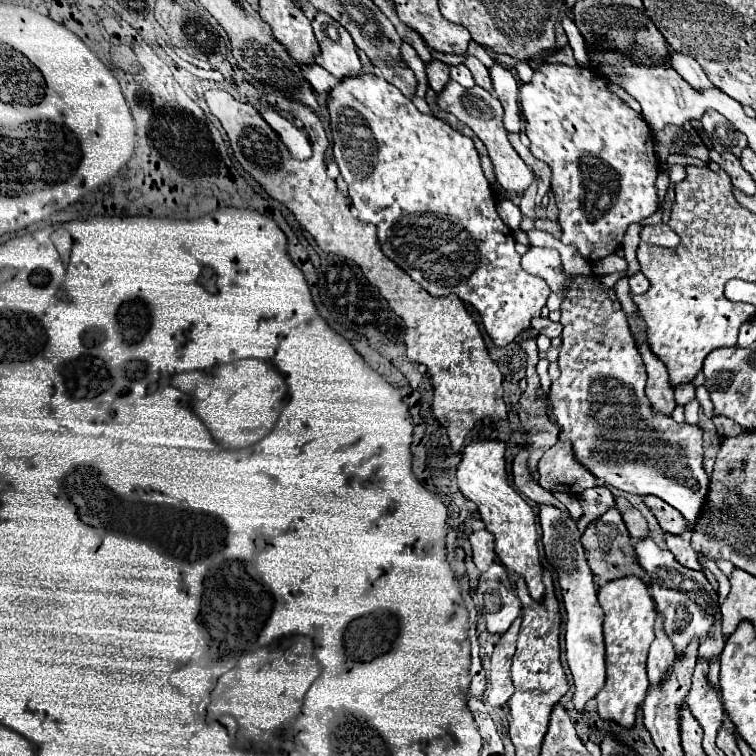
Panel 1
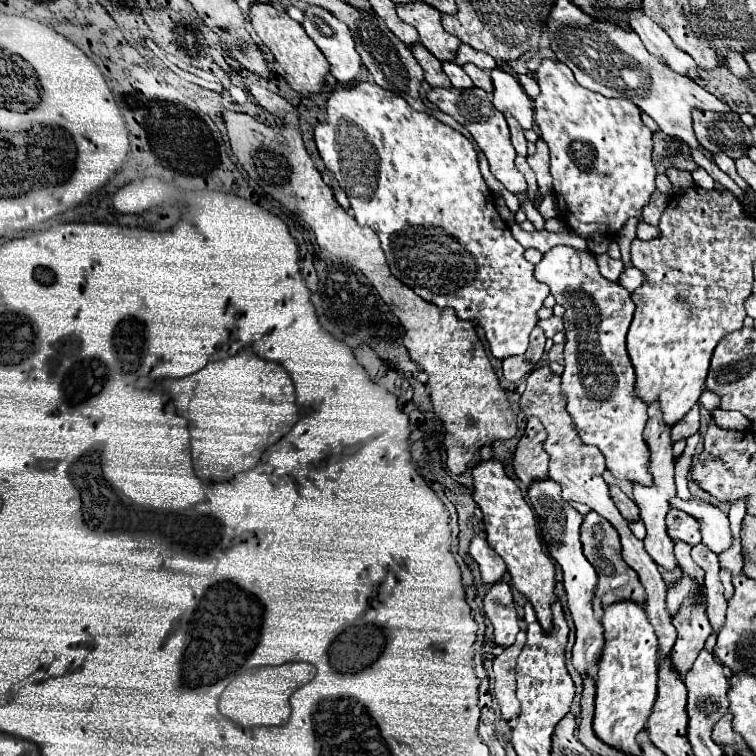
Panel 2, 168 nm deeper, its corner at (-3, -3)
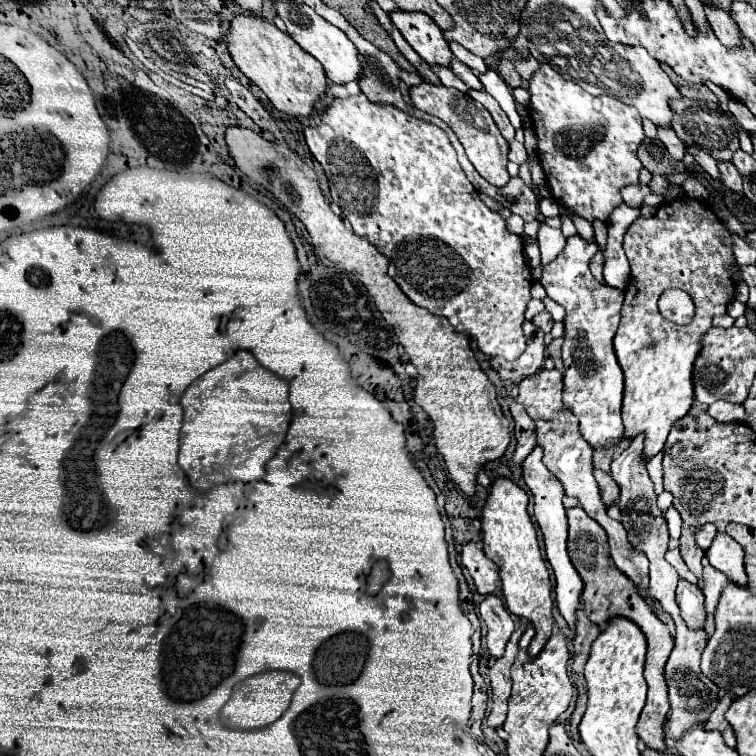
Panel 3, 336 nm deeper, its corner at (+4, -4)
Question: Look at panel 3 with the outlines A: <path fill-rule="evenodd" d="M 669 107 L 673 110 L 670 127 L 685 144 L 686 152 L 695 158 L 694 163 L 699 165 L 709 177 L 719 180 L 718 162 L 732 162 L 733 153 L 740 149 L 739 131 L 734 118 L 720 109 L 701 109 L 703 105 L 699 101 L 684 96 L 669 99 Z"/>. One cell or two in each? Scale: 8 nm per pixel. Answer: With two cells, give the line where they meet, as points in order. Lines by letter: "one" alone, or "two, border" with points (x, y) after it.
A: two, border (686, 146), (691, 145), (701, 148), (718, 161)

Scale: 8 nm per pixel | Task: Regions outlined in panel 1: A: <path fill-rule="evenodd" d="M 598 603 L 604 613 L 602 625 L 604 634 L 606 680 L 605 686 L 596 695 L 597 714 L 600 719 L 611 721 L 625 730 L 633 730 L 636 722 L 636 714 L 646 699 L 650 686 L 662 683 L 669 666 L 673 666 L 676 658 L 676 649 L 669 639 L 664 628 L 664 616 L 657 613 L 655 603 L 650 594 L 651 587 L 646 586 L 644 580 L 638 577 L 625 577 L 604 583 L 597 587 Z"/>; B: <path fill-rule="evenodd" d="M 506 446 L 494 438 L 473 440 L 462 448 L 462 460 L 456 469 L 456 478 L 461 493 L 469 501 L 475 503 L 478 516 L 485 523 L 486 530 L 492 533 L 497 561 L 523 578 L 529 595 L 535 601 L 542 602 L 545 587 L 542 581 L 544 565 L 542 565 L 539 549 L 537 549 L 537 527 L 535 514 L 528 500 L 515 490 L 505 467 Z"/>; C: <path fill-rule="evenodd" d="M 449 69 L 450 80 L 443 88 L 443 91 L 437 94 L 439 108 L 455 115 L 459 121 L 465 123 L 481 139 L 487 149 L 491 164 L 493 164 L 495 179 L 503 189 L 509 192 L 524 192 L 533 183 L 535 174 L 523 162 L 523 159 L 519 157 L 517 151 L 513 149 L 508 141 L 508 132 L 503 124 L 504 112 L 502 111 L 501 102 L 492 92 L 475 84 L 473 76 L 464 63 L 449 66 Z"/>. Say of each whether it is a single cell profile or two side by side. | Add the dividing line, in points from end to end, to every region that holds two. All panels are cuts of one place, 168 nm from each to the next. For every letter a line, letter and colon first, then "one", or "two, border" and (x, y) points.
A: two, border (654, 607), (653, 637), (647, 649), (645, 660), (645, 670), (650, 685)
B: one
C: two, border (450, 80), (456, 80), (466, 87), (475, 85)

